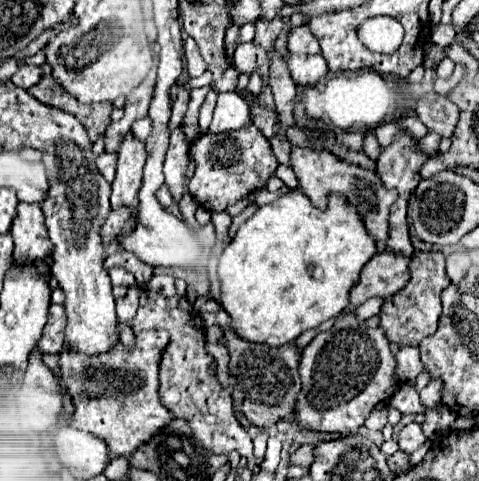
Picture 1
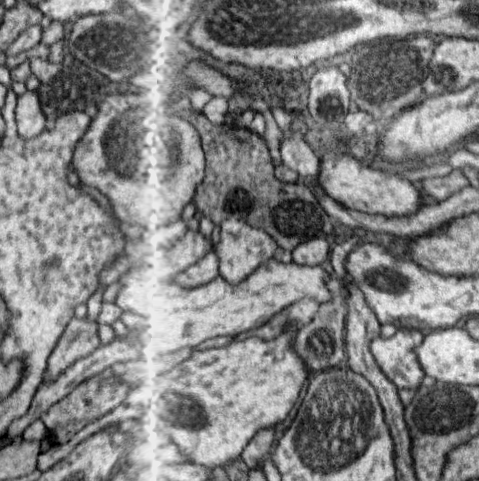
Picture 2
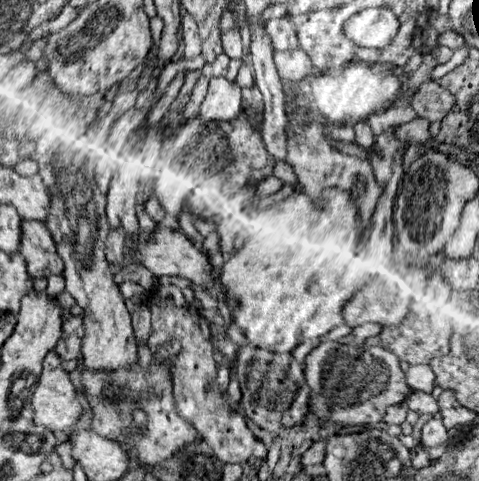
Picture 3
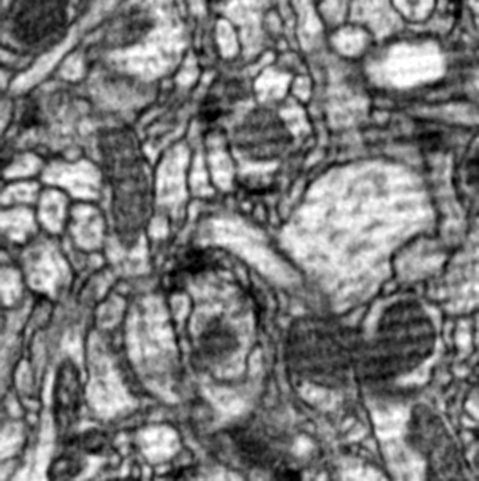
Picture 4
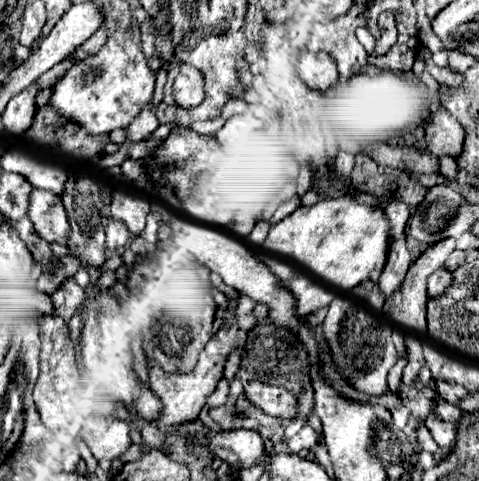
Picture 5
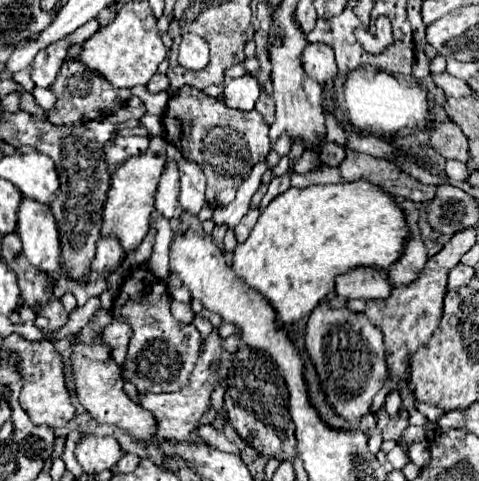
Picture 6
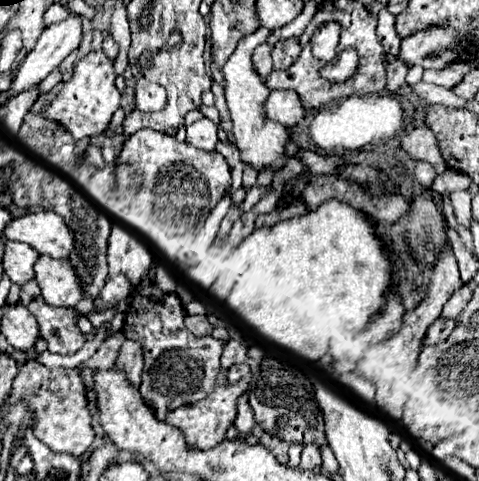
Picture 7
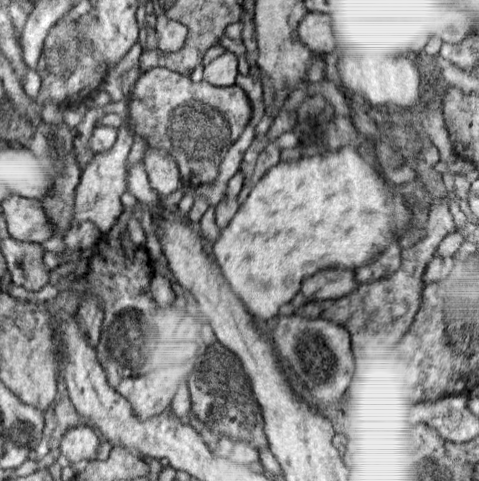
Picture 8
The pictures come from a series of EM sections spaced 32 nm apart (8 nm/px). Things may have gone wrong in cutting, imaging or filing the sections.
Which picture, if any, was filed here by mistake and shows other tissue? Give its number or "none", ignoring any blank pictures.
2

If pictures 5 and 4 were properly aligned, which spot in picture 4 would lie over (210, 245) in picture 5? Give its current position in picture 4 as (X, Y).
(246, 242)

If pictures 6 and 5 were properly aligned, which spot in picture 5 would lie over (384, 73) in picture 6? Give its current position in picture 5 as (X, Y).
(387, 72)

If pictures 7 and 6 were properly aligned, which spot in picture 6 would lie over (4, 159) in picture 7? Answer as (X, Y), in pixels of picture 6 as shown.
(0, 110)

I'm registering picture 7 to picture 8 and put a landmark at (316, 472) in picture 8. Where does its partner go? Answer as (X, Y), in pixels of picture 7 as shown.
(372, 469)

